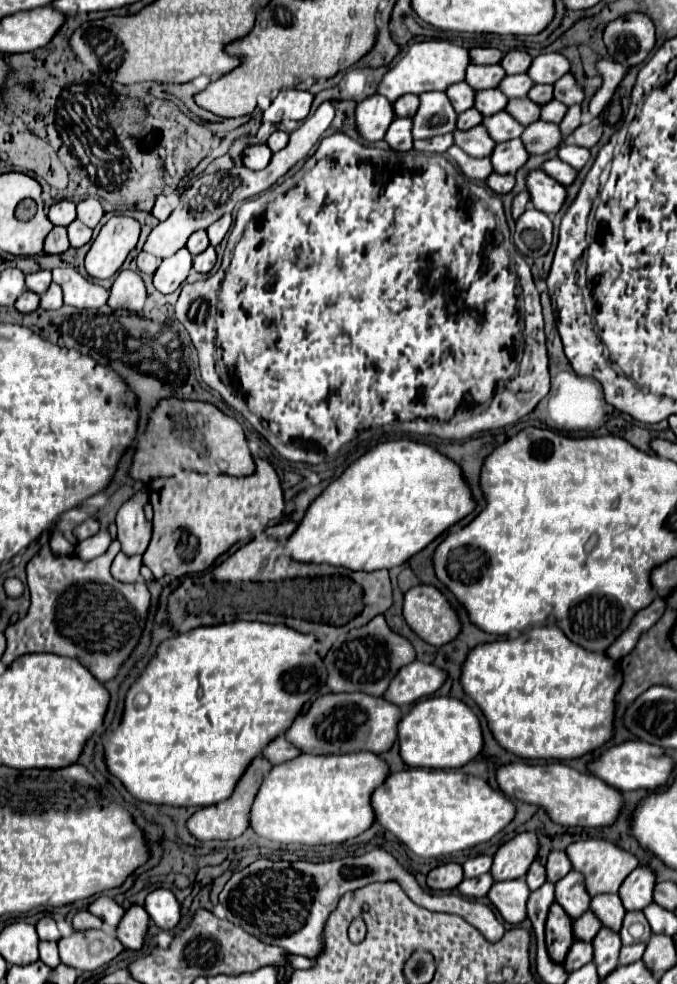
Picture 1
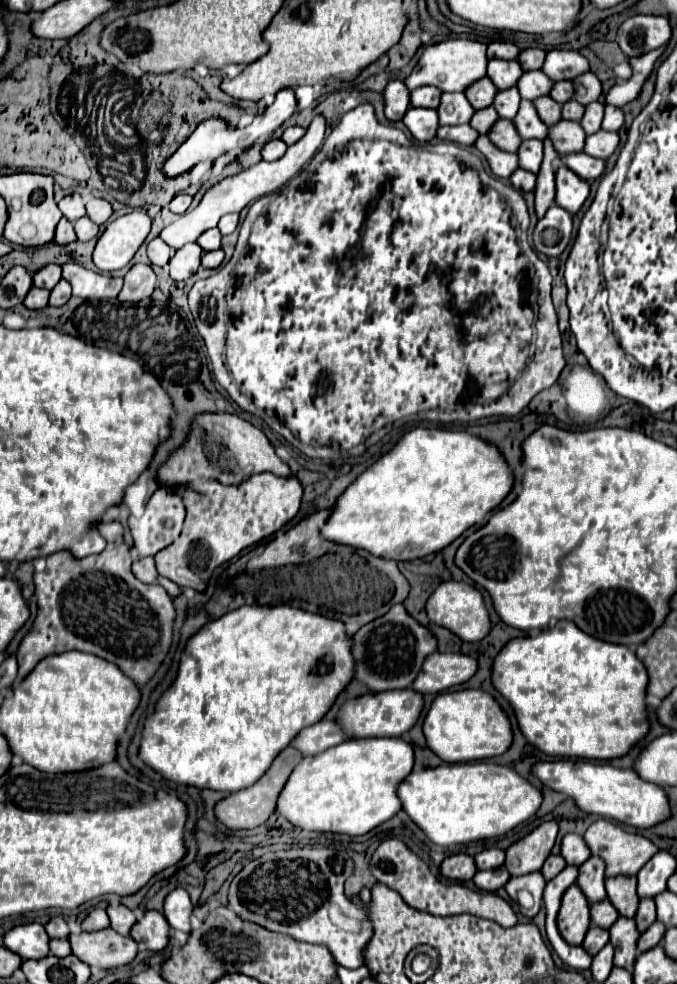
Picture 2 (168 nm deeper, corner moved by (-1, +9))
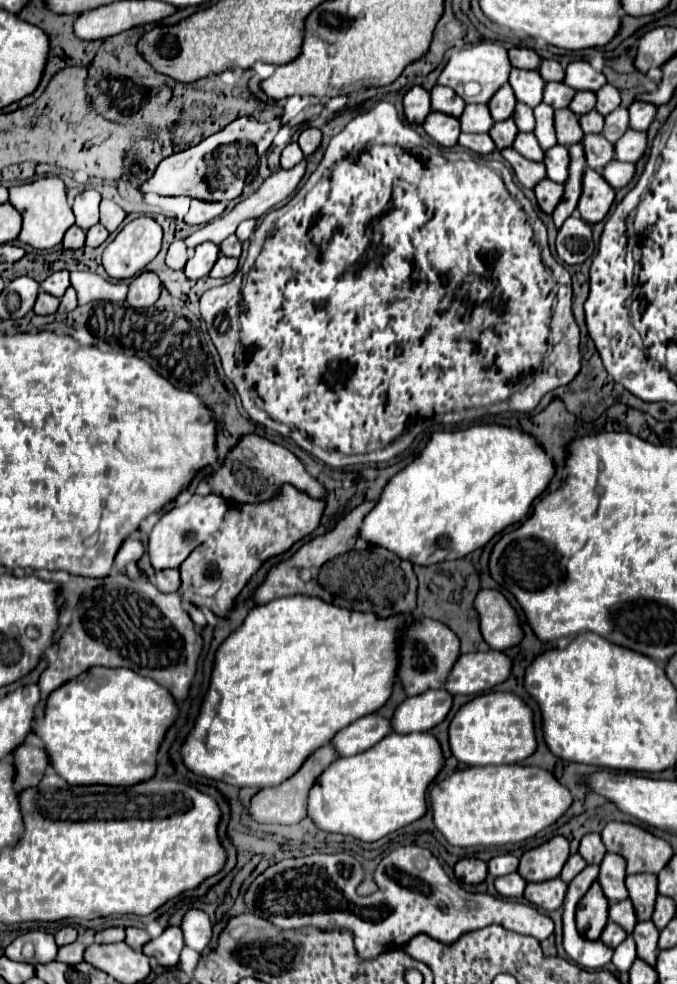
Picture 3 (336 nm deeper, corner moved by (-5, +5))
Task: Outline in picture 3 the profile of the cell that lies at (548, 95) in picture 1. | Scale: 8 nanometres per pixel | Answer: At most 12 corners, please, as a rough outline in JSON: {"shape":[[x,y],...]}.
{"shape":[[580,93],[572,99],[570,109],[576,115],[592,111],[596,93]]}

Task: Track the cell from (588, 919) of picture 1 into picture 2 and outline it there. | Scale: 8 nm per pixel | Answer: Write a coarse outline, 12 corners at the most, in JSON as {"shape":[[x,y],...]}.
{"shape":[[608,899],[590,905],[594,925],[608,929],[618,911]]}

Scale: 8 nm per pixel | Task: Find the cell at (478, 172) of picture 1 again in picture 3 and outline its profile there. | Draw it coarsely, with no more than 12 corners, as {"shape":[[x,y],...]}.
{"shape":[[514,149],[500,151],[518,181],[534,189],[546,179],[544,163],[530,161]]}

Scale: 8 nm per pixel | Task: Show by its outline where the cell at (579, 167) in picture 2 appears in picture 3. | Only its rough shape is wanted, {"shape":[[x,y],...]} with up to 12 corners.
{"shape":[[612,161],[602,177],[614,189],[626,187],[636,173],[636,163]]}

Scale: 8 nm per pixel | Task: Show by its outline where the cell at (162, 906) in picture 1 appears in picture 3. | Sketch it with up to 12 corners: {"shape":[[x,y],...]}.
{"shape":[[204,911],[184,915],[184,941],[198,953],[212,939],[212,923]]}

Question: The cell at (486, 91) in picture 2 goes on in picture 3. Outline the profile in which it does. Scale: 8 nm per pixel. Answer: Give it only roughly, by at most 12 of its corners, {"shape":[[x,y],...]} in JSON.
{"shape":[[504,85],[488,103],[496,121],[512,117],[516,97],[510,85]]}

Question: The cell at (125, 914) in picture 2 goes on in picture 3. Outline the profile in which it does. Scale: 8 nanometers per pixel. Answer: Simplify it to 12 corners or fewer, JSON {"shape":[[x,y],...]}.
{"shape":[[126,929],[126,943],[140,951],[152,937],[144,929]]}

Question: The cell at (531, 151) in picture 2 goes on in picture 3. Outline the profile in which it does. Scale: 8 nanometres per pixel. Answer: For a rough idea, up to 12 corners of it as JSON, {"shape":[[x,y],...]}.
{"shape":[[568,147],[548,149],[544,165],[548,179],[566,183]]}

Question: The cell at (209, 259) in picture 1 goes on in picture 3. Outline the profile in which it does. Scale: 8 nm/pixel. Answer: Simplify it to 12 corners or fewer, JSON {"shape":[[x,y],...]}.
{"shape":[[220,255],[210,277],[230,277],[238,259]]}

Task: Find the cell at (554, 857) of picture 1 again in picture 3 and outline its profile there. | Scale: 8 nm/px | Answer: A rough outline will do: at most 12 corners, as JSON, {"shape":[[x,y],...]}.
{"shape":[[588,833],[578,853],[600,865],[606,847],[600,833]]}

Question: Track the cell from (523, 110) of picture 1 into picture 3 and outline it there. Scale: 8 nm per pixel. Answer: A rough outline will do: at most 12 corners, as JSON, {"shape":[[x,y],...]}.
{"shape":[[556,111],[558,143],[566,147],[582,141],[578,115]]}

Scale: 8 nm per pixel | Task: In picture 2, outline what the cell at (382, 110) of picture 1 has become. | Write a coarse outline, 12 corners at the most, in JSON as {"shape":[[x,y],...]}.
{"shape":[[402,81],[384,89],[384,115],[400,121],[410,107],[410,91]]}

